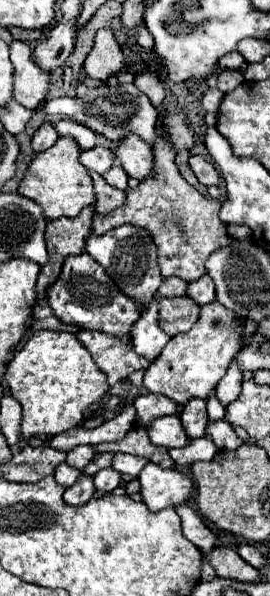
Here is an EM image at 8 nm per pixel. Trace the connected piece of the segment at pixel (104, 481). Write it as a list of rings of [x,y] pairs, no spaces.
[[[107,467],[107,469],[101,469],[95,477],[95,489],[101,491],[101,493],[111,493],[115,487],[121,485],[121,473],[117,473],[115,469]]]

